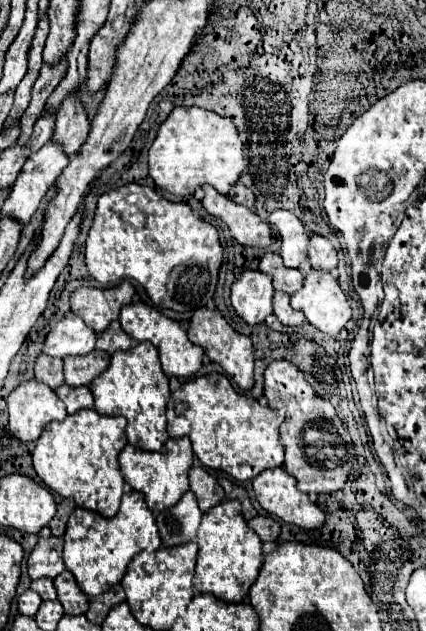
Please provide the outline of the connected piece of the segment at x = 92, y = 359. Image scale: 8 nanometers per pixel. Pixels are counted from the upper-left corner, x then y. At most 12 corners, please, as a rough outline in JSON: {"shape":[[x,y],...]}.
{"shape":[[94,349],[64,359],[66,385],[90,385],[110,363],[110,355]]}

